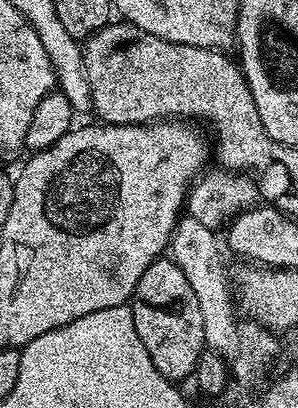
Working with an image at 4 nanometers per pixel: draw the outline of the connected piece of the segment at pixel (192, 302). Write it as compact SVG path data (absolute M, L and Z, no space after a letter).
M161 256L144 270L130 299L130 309L136 334L156 370L175 382L189 379L206 348L204 325L198 298L184 272L172 259Z

